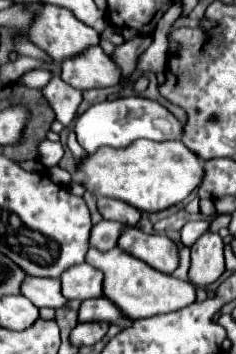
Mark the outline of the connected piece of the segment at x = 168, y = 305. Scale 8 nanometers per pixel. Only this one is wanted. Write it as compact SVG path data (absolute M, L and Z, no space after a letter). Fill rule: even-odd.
M89 248L85 260L87 260L87 264L91 264L93 268L99 268L105 274L105 280L103 280L105 296L111 298L123 310L123 314L129 316L131 320L175 312L197 300L195 286L191 286L189 282L183 282L183 280L177 280L175 276L157 272L151 266L147 266L145 262L125 254L119 248L113 248L107 254L99 254L99 250Z

